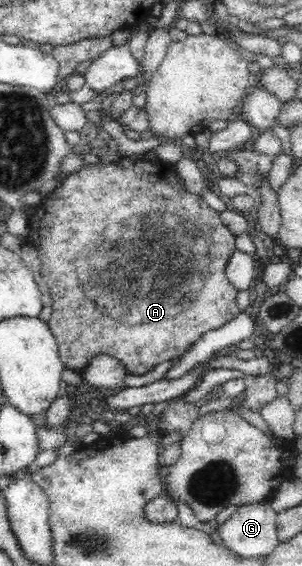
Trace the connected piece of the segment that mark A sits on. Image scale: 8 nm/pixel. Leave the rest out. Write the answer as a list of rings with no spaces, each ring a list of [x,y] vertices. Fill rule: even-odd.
[[[145,157],[121,158],[114,164],[102,164],[100,161],[92,159],[86,168],[64,176],[64,183],[61,183],[49,197],[45,197],[36,206],[34,213],[28,216],[27,243],[37,249],[42,277],[47,282],[49,295],[53,301],[48,326],[57,340],[60,360],[67,369],[81,374],[91,363],[91,359],[104,356],[118,359],[131,375],[145,375],[160,363],[169,360],[178,361],[187,348],[193,345],[203,333],[219,329],[239,315],[240,311],[236,304],[238,290],[233,287],[232,283],[229,283],[225,274],[227,261],[236,249],[234,244],[236,236],[221,223],[220,212],[210,208],[202,196],[191,194],[185,189],[182,179],[175,170],[174,164],[167,164],[159,160],[150,161]]]

